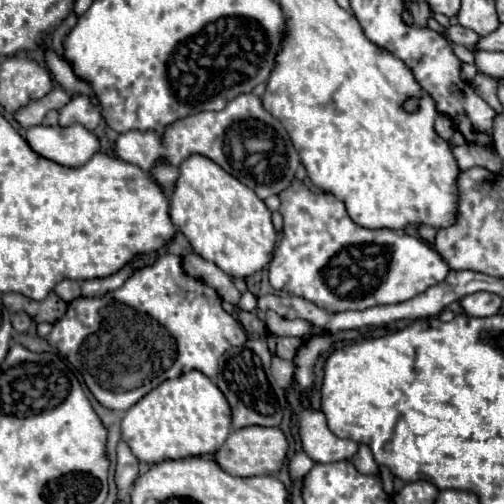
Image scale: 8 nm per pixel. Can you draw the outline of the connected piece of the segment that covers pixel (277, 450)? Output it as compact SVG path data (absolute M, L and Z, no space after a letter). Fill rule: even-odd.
M252 425L246 429L232 431L224 441L224 445L214 453L214 461L218 461L218 465L222 465L222 469L226 469L230 475L238 475L238 477L276 475L286 459L286 451L288 451L288 441L278 427Z

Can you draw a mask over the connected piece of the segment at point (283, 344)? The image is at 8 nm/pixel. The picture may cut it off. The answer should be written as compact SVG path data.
M278 337L278 345L276 345L276 353L278 357L288 357L292 359L296 349L300 347L300 339L298 337Z

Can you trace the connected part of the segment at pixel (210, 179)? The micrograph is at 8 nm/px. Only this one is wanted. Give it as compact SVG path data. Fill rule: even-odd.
M192 155L180 165L180 177L176 181L176 189L170 197L170 219L172 223L186 235L192 249L206 261L212 261L232 279L246 279L266 267L272 259L272 251L276 245L276 229L270 219L270 211L258 195L242 185L238 179L228 175L220 165L202 155Z

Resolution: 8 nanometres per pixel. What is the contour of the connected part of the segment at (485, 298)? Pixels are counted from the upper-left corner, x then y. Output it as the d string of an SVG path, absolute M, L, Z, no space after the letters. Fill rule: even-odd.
M472 293L460 299L460 307L464 309L464 313L468 313L470 317L488 317L488 315L496 315L498 309L502 305L502 299L494 293Z

